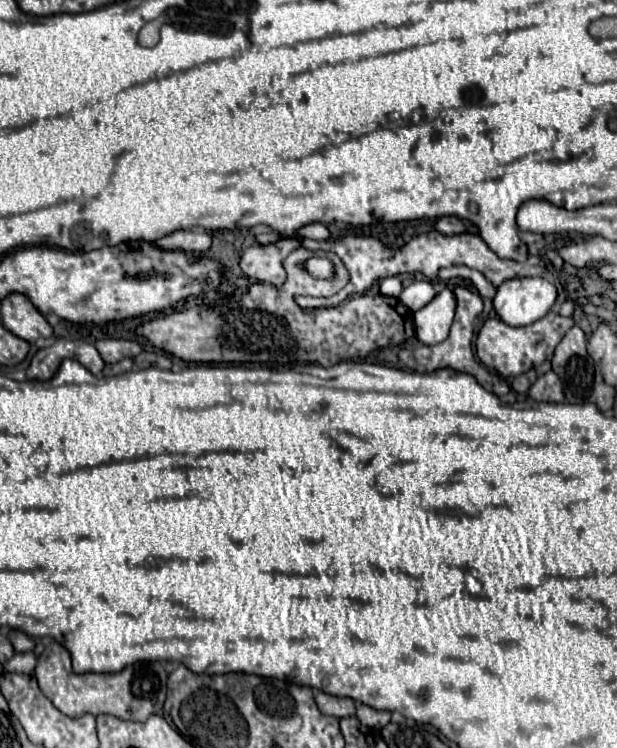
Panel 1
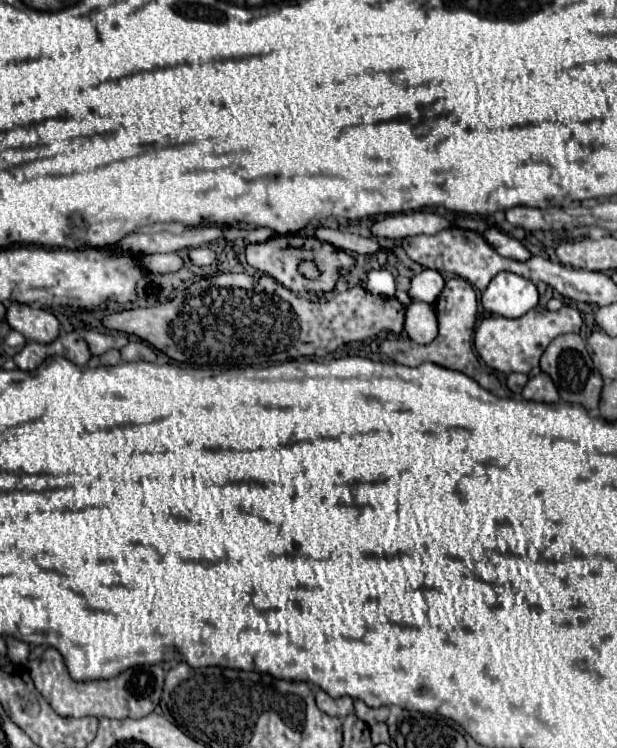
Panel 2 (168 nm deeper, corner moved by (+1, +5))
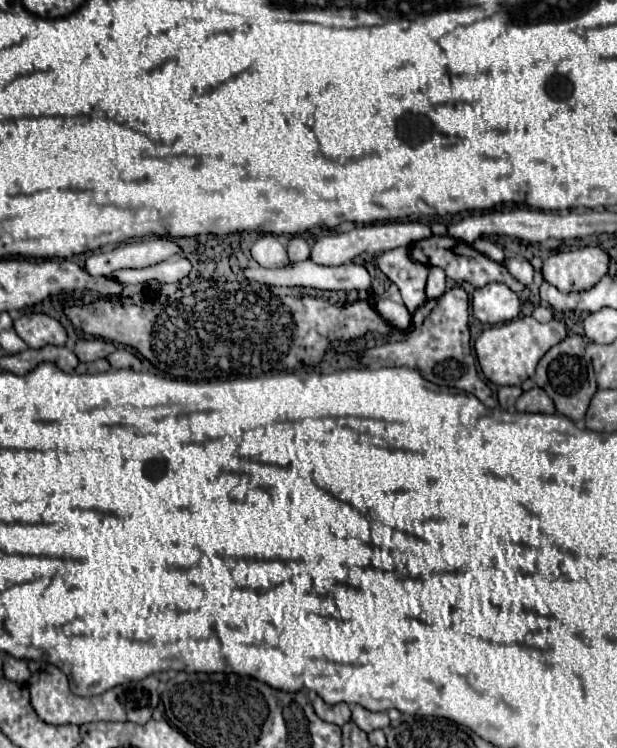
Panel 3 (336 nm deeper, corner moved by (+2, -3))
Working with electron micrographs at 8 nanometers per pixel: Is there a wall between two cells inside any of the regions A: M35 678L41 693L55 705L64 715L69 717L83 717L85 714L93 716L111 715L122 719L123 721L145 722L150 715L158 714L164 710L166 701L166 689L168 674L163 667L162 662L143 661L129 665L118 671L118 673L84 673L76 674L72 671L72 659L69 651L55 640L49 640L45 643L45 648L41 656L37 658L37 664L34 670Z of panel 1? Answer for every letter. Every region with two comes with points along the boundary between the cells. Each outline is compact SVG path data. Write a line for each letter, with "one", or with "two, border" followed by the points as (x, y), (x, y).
A: one

